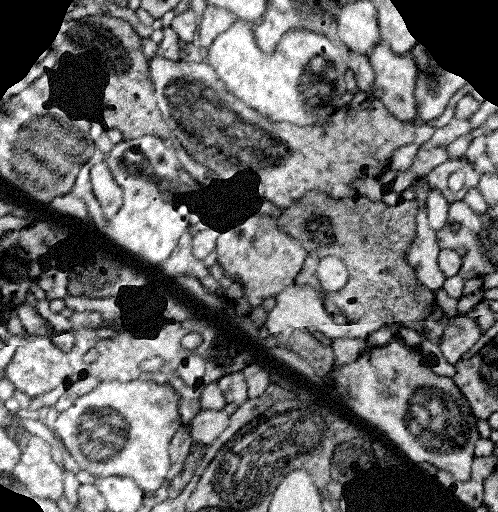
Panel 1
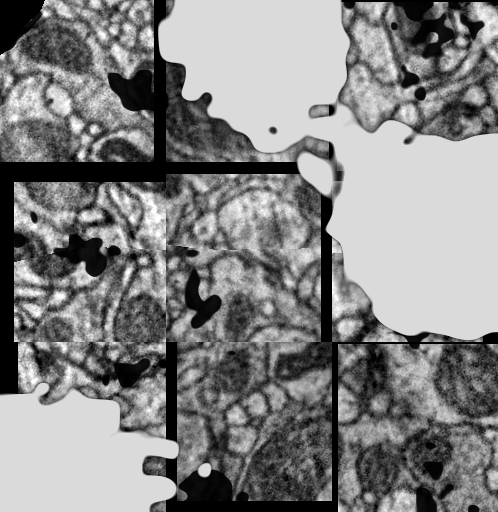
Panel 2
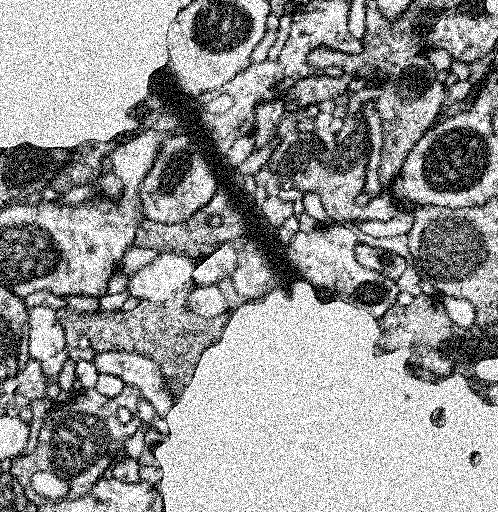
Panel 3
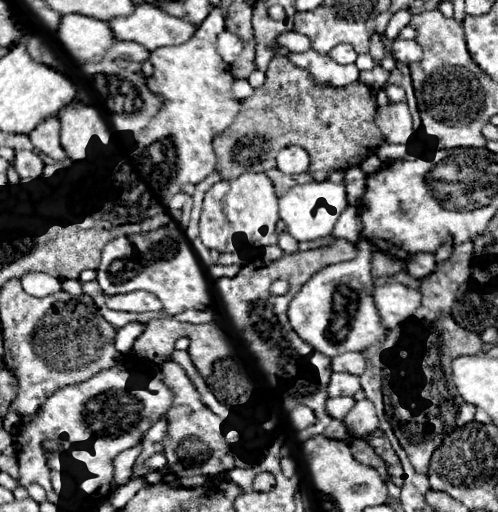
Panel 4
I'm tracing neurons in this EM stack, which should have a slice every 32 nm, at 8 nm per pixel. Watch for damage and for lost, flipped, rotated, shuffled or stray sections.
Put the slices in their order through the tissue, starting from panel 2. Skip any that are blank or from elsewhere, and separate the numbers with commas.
2, 4, 1, 3

